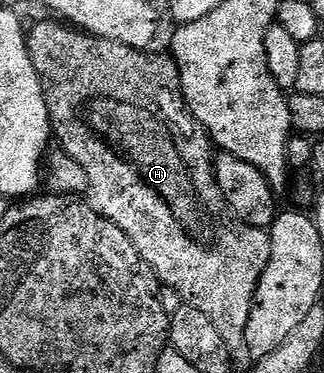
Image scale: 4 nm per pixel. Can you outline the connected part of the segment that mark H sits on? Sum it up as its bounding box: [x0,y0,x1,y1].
[26,20,272,351]

